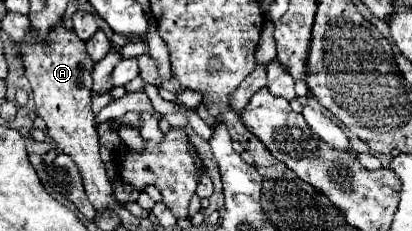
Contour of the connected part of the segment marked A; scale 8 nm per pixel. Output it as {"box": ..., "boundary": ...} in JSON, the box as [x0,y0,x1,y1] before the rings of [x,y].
{"box":[24,25,118,213],"boundary":[[[58,25],[58,29],[54,29],[52,37],[48,39],[40,39],[36,35],[30,39],[48,43],[48,47],[30,47],[24,53],[24,69],[34,91],[38,115],[44,119],[56,147],[62,153],[68,153],[82,171],[88,201],[98,213],[108,211],[118,205],[118,199],[100,159],[100,143],[94,127],[94,113],[90,109],[92,69],[96,63],[88,55],[84,41],[74,31],[66,31],[64,25]]]}

